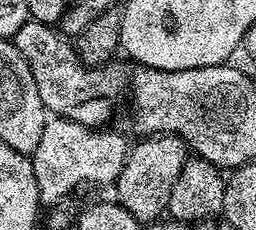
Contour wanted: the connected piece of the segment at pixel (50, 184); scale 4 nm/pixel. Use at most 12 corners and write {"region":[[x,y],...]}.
{"region":[[48,118],[29,155],[44,208],[114,184],[119,131]]}

